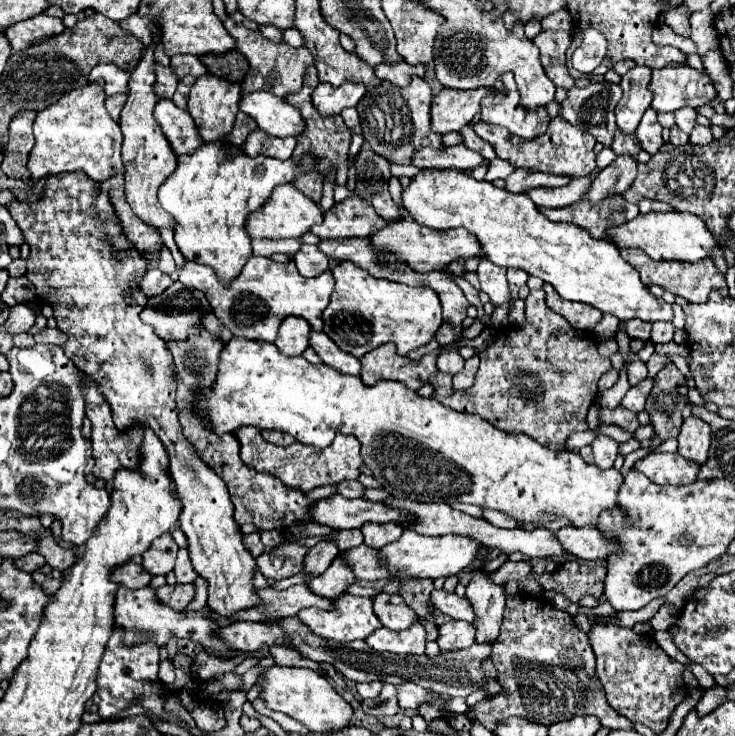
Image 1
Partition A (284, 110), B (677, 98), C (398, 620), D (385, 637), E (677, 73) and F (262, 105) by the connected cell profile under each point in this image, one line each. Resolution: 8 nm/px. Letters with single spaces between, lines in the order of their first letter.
A F
B E
C
D

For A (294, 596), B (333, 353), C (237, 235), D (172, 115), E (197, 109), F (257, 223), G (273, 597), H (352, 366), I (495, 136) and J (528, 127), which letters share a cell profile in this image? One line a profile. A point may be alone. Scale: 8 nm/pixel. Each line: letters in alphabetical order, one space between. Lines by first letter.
A G
B H
C
D
E
F
I
J

